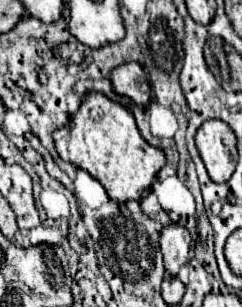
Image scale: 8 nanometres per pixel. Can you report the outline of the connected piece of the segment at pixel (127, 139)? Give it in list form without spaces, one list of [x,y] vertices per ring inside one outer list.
[[[91,91],[91,95],[83,99],[69,123],[53,131],[53,139],[59,155],[67,155],[73,165],[91,173],[117,203],[129,199],[139,201],[165,165],[165,153],[141,137],[133,113],[99,91]]]

